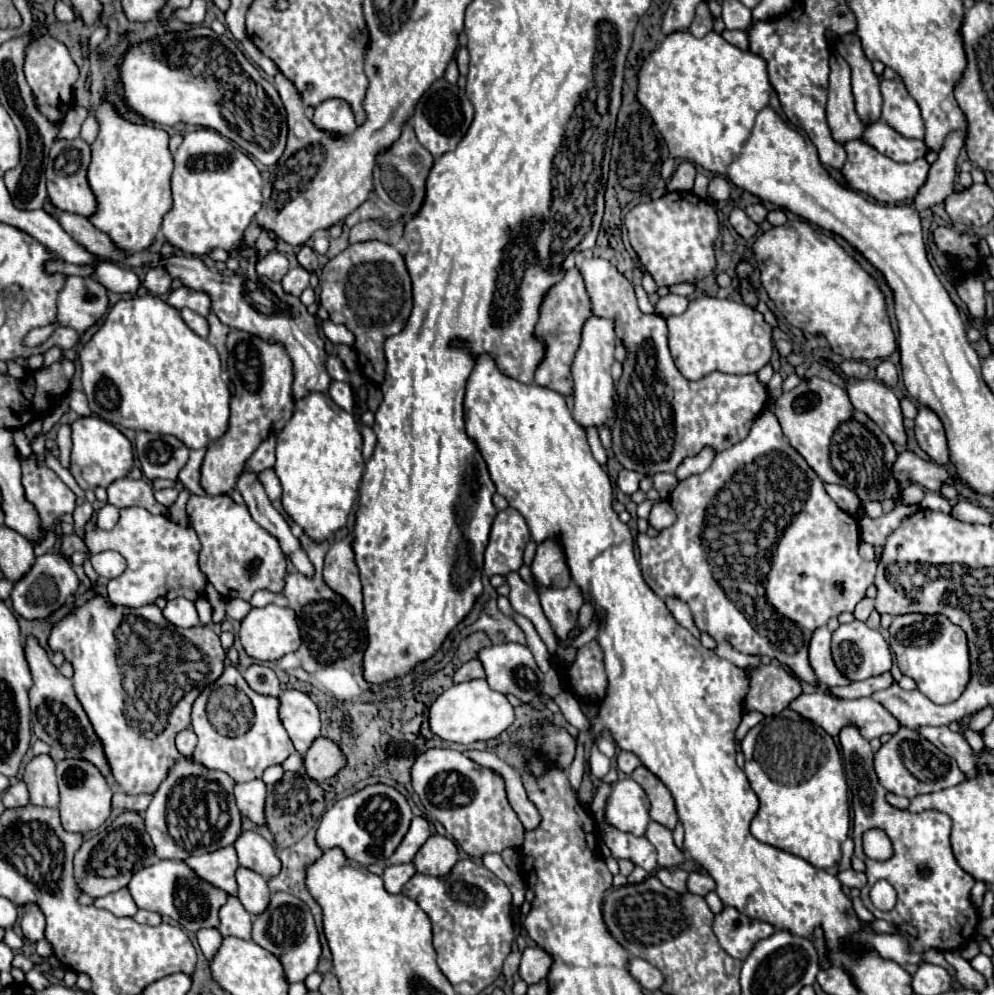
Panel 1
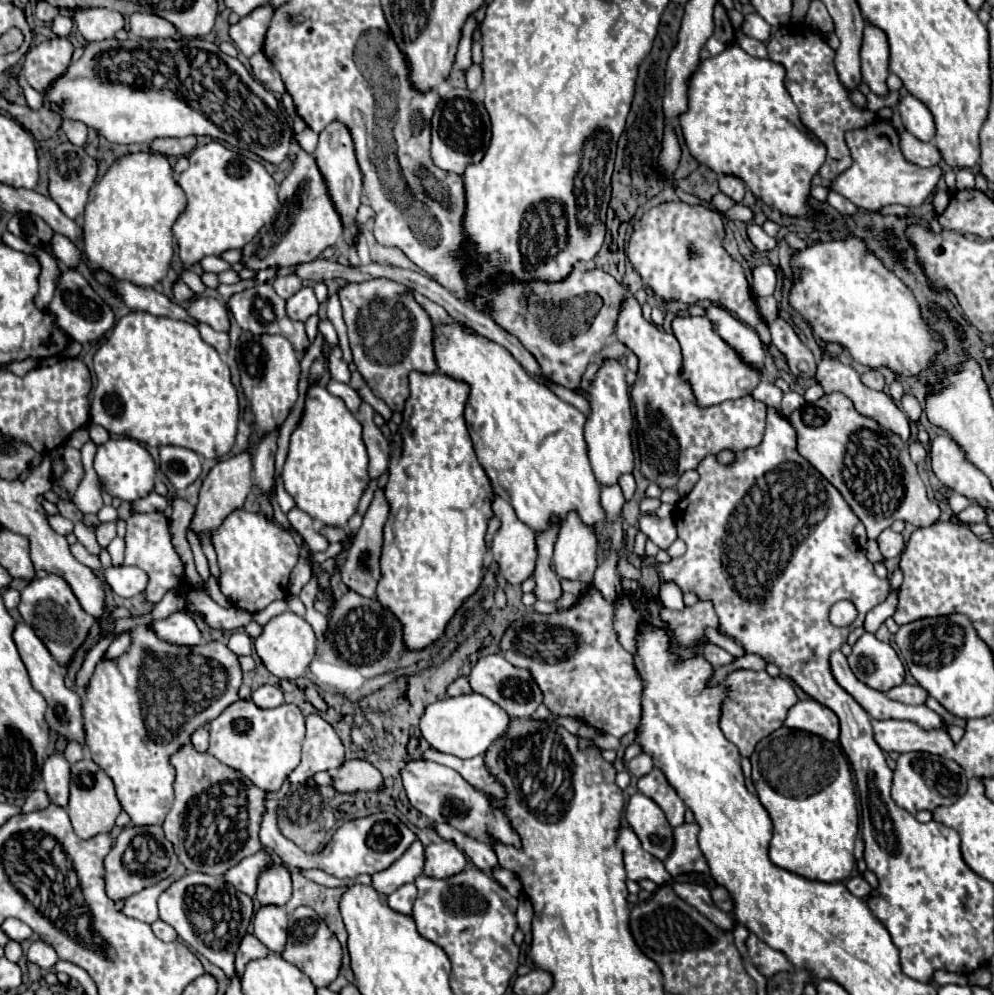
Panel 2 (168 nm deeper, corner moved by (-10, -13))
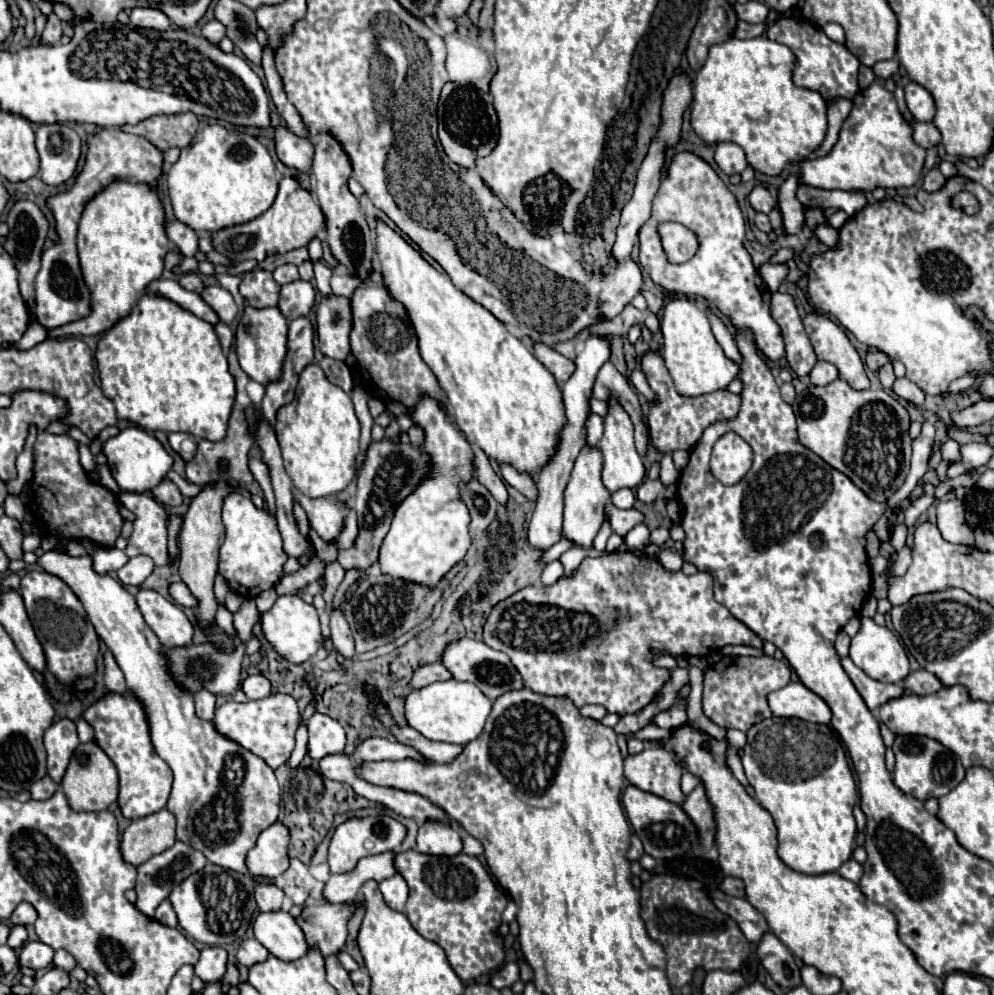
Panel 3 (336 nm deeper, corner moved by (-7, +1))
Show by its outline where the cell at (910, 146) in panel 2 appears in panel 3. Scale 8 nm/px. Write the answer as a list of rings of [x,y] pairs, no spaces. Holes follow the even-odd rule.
[[[915,122],[913,124],[913,140],[923,148],[933,148],[941,142],[941,132],[931,122]]]

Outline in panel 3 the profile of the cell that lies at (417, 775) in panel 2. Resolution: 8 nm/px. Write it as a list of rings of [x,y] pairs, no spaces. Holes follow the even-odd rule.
[[[377,736],[359,742],[353,752],[353,760],[357,766],[371,760],[405,760],[405,758],[425,760],[411,746],[399,744],[397,740],[389,740],[389,738],[377,738]]]

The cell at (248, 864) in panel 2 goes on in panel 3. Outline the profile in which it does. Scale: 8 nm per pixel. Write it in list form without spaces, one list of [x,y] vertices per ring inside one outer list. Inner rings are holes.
[[[283,822],[271,824],[261,832],[257,846],[247,854],[247,866],[253,876],[277,878],[289,868],[289,828]]]

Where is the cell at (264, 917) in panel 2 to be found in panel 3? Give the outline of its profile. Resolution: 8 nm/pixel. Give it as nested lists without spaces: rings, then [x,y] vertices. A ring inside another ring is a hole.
[[[261,912],[253,922],[253,930],[269,954],[283,962],[303,958],[309,950],[303,930],[289,912]]]

